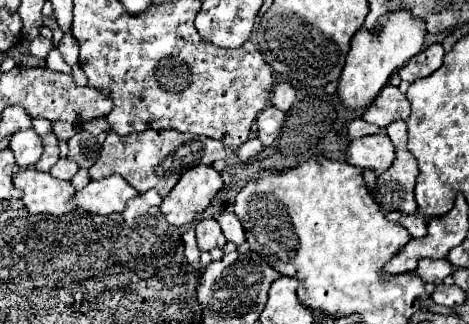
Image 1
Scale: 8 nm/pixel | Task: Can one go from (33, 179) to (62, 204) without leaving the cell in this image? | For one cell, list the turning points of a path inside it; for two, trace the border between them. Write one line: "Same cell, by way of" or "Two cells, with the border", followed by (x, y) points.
Same cell, by way of (44, 193)

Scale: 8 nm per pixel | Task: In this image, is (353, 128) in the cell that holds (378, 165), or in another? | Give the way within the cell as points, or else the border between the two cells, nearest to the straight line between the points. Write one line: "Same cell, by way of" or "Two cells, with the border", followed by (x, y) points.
Two cells, with the border (350, 139), (354, 140), (360, 137), (365, 137), (366, 135), (378, 134), (384, 131)

